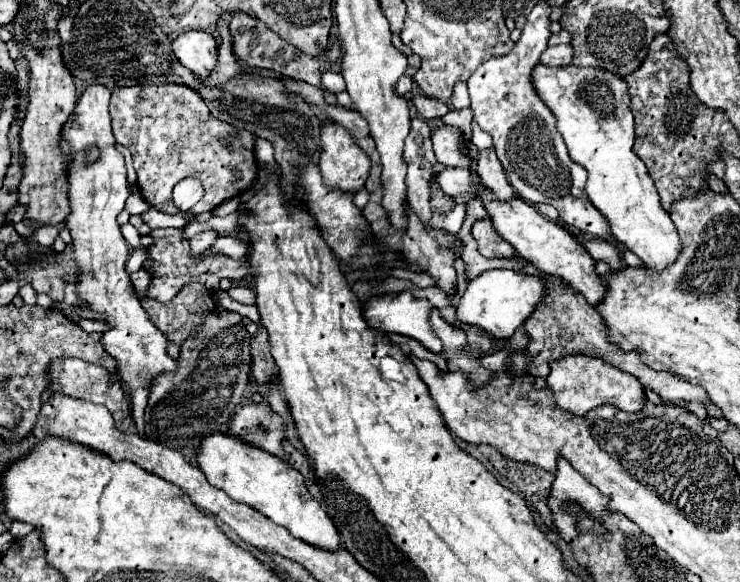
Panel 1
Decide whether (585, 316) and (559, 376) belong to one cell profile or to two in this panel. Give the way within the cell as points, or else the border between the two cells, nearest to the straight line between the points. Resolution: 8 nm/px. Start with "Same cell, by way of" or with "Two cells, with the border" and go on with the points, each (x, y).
Two cells, with the border (548, 377), (549, 364), (552, 361), (561, 359), (566, 355), (587, 355), (597, 357), (612, 367), (617, 367), (630, 375), (634, 375), (643, 385)

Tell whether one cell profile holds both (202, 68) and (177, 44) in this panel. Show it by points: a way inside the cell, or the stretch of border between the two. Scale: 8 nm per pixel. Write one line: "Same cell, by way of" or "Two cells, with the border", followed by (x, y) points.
Same cell, by way of (192, 55)

